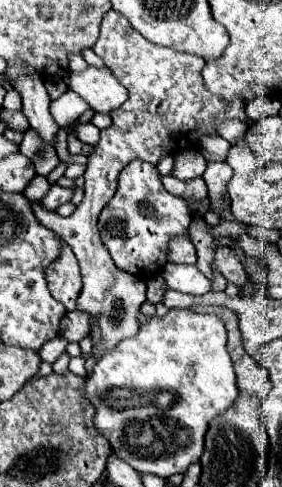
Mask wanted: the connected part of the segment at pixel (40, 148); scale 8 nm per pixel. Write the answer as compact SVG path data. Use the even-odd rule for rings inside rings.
M34 130L24 132L24 140L22 140L22 144L20 144L20 152L22 152L26 158L32 160L34 170L36 170L36 174L40 174L40 176L48 176L48 174L60 164L54 146L48 144L48 142L44 142L44 140L38 136L38 132L34 132Z

